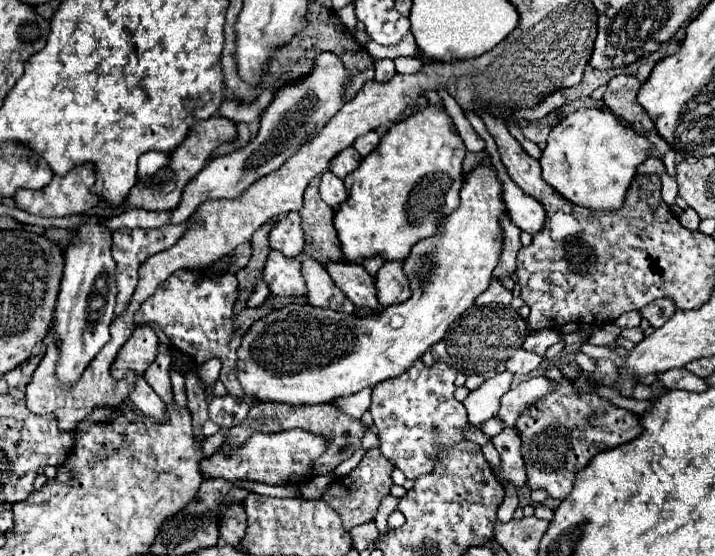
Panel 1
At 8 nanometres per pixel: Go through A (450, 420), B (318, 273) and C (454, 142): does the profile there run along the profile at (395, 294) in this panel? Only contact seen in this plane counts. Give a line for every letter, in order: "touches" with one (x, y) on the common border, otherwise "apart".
A: apart
B: apart
C: touches (394, 260)

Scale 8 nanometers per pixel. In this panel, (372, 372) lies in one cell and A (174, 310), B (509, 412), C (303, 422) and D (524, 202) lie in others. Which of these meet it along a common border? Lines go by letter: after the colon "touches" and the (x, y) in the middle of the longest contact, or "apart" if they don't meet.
A: touches (236, 354)
B: apart
C: touches (293, 405)
D: touches (501, 186)

